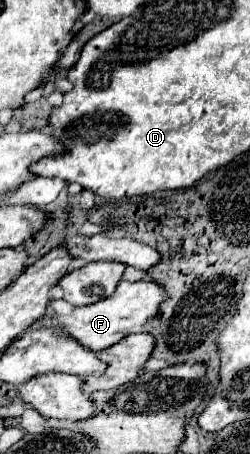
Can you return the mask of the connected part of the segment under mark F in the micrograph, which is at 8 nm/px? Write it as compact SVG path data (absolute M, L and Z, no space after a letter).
M123 280L123 282L119 282L117 290L111 296L107 296L95 304L89 304L89 306L73 308L65 316L53 316L49 324L59 328L63 336L69 336L69 338L77 340L81 346L85 346L93 352L99 352L99 350L119 342L119 338L123 338L131 332L139 332L143 328L143 324L149 322L157 314L159 304L163 302L163 296L165 296L165 290L151 280L139 280L139 282Z

